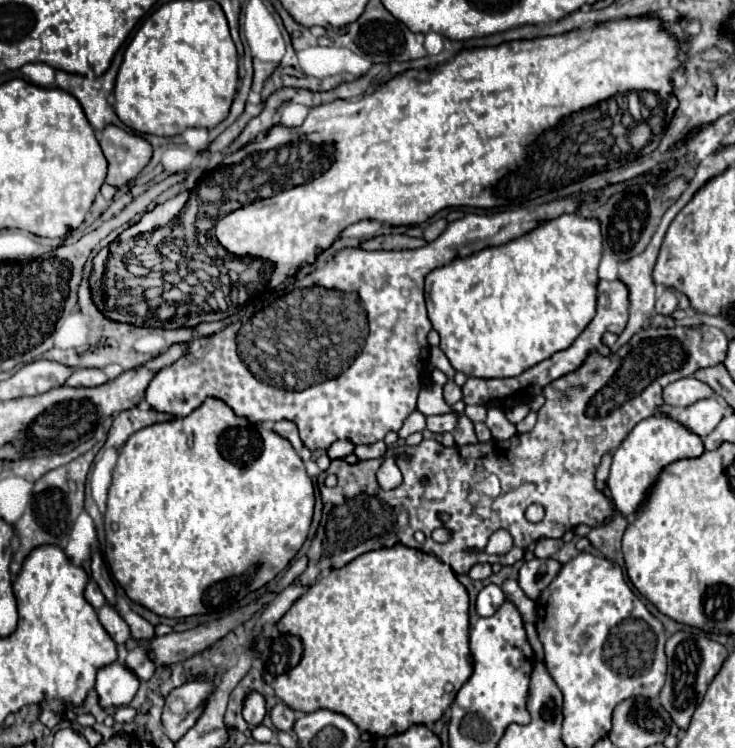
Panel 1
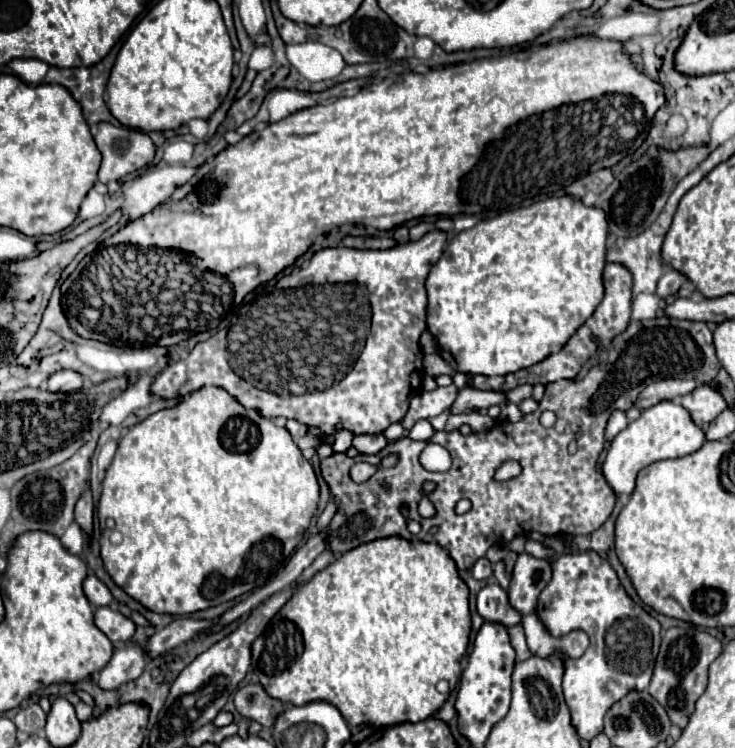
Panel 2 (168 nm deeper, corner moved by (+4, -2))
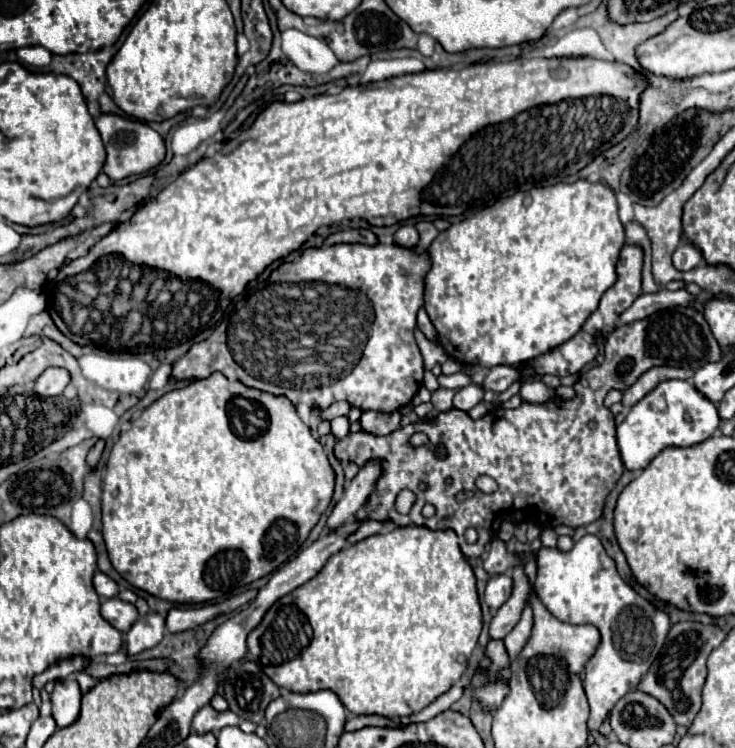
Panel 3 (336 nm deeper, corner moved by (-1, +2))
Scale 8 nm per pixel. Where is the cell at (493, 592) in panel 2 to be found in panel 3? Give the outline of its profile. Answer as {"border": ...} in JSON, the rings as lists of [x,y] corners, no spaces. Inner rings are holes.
{"border":[[[505,574],[499,576],[491,576],[491,580],[487,582],[485,588],[485,602],[491,610],[499,610],[499,606],[503,606],[503,602],[507,602],[507,598],[511,596],[511,578]]]}

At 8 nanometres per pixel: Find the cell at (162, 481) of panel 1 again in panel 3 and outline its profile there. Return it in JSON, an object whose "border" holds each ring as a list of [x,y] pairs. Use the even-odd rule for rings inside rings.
{"border":[[[215,372],[205,380],[195,380],[189,386],[169,392],[155,400],[143,414],[131,422],[131,428],[119,436],[115,442],[109,462],[107,476],[103,480],[103,540],[113,568],[135,588],[149,592],[155,598],[179,602],[179,604],[201,604],[217,598],[229,596],[233,590],[247,586],[289,562],[301,544],[307,540],[311,528],[319,522],[321,514],[327,510],[333,496],[335,474],[323,452],[323,446],[311,436],[309,428],[301,422],[295,412],[295,406],[283,398],[273,396],[255,388],[249,388],[241,382],[231,382],[223,374]]]}

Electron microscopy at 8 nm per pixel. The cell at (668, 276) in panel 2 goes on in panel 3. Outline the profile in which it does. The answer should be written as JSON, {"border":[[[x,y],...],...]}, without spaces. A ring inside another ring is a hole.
{"border":[[[681,242],[681,246],[673,254],[673,266],[677,270],[681,270],[681,272],[693,270],[701,260],[703,260],[701,252],[693,244],[689,244],[689,242]]]}

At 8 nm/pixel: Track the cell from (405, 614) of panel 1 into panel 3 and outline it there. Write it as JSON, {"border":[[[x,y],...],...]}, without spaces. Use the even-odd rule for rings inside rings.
{"border":[[[405,526],[395,528],[389,534],[375,534],[361,542],[355,542],[351,546],[345,546],[337,554],[329,558],[329,562],[323,566],[323,570],[311,578],[311,582],[305,582],[303,586],[295,588],[291,594],[283,596],[271,610],[267,610],[261,624],[247,636],[247,648],[251,654],[251,660],[261,666],[261,670],[279,686],[289,692],[317,692],[317,690],[331,690],[339,696],[343,706],[351,710],[357,716],[363,714],[379,714],[385,718],[399,718],[399,716],[411,716],[421,712],[425,706],[429,706],[433,700],[437,700],[441,694],[445,694],[465,672],[467,660],[477,644],[477,638],[481,634],[481,606],[477,598],[477,586],[475,586],[475,574],[459,550],[457,534],[453,530],[429,530],[429,528],[417,528],[417,526]]]}

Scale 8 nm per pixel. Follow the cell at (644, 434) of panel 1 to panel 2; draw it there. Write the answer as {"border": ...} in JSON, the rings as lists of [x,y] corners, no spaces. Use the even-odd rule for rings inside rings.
{"border":[[[662,400],[646,410],[640,412],[640,416],[630,422],[614,440],[604,460],[604,476],[614,488],[616,494],[630,494],[634,490],[636,474],[662,458],[682,458],[692,452],[696,452],[706,442],[704,430],[694,424],[690,412],[672,400]]]}

